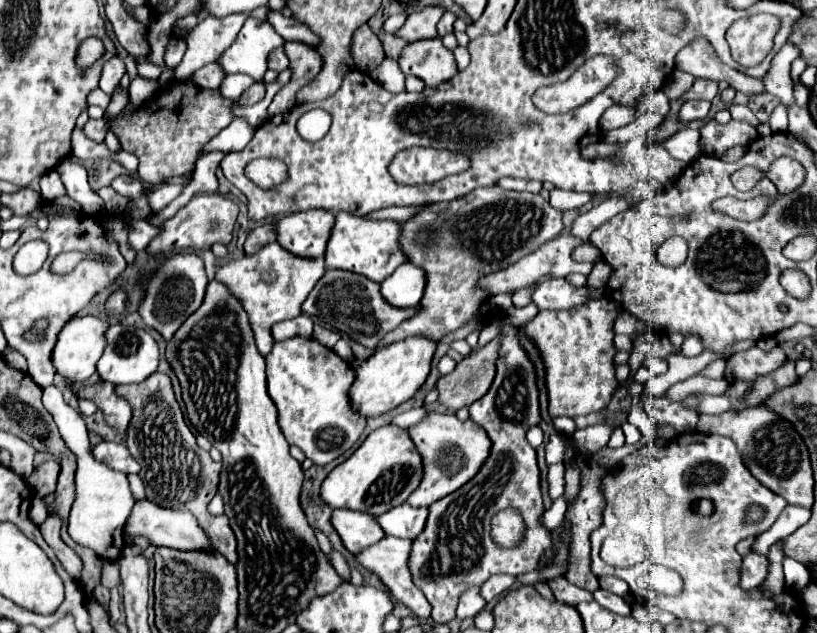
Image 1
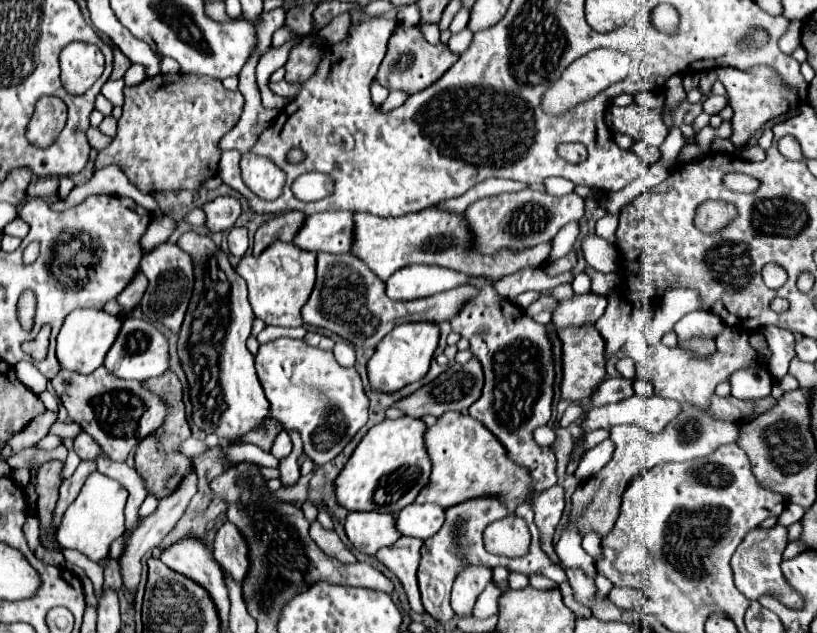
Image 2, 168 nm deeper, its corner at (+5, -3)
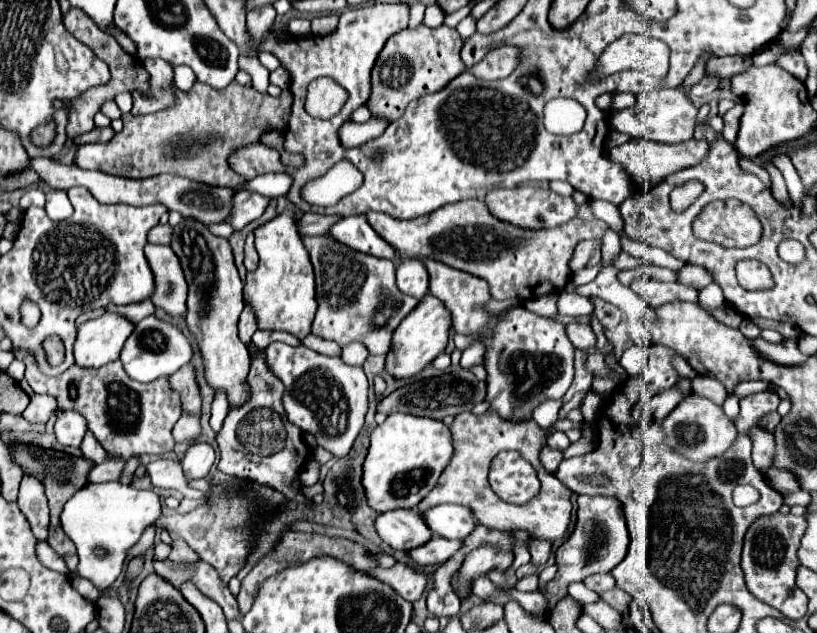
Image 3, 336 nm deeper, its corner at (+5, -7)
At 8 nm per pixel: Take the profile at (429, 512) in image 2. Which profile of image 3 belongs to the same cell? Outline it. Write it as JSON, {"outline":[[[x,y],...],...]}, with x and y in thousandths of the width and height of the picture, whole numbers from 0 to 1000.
{"outline":[[[534,798],[519,810],[519,820],[531,845],[546,852],[570,852],[585,833],[578,804],[570,798]]]}

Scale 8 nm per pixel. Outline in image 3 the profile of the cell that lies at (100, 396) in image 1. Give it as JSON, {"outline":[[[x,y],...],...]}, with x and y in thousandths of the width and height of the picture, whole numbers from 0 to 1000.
{"outline":[[[20,551],[20,567],[27,567],[32,573],[29,599],[37,605],[42,621],[59,621],[71,630],[73,646],[93,646],[100,652],[108,665],[108,678],[115,684],[120,700],[140,716],[147,719],[149,728],[142,731],[127,731],[118,735],[110,744],[110,763],[125,763],[125,760],[142,760],[149,747],[152,731],[162,719],[176,719],[176,716],[208,716],[213,709],[213,690],[211,675],[223,656],[220,643],[220,624],[206,608],[206,596],[196,596],[184,605],[162,602],[154,589],[147,570],[137,570],[122,583],[103,583],[98,577],[83,580],[71,596],[56,596],[49,589],[49,580],[44,577],[44,567],[39,558],[29,558],[29,551]]]}

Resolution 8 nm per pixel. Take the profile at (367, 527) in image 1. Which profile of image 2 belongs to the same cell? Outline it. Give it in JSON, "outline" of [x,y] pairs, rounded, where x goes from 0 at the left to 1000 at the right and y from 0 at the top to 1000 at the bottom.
{"outline":[[[426,810],[421,836],[431,864],[446,877],[458,877],[492,848],[482,833],[482,814],[472,810]]]}

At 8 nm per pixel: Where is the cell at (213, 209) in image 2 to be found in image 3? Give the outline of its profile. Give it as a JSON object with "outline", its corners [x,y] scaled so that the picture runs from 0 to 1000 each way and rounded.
{"outline":[[[291,302],[286,311],[286,330],[279,343],[279,352],[286,362],[299,362],[304,352],[313,349],[328,327],[330,311],[323,311],[313,302]]]}

